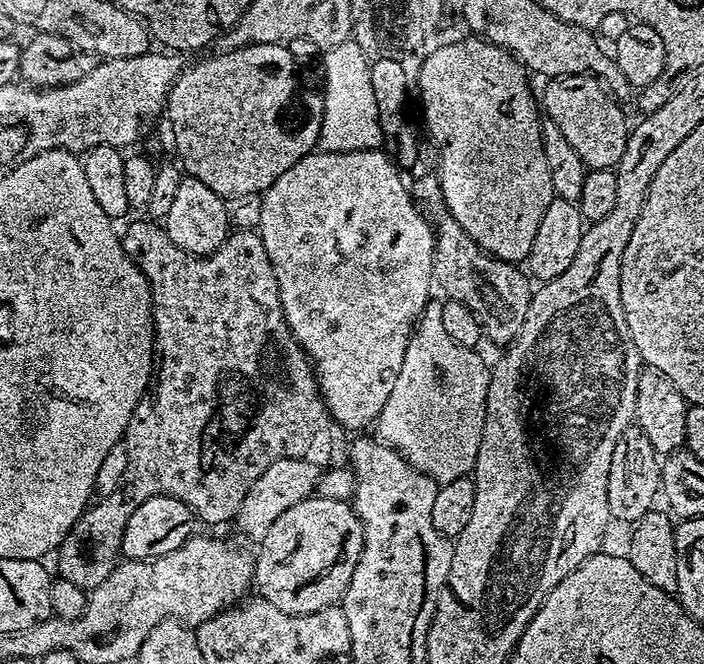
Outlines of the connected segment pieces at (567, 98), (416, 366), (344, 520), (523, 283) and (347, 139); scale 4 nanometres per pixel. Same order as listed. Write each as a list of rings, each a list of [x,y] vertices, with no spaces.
[[[591,74],[574,76],[553,76],[547,81],[542,96],[542,108],[547,119],[562,130],[566,142],[574,146],[578,158],[589,170],[593,168],[615,169],[622,158],[622,150],[626,150],[630,123],[619,108],[617,97],[610,94],[609,89],[597,77]]]
[[[436,298],[429,299],[424,312],[416,322],[416,328],[412,332],[410,342],[406,346],[406,358],[402,358],[402,370],[398,370],[398,378],[394,382],[394,390],[390,390],[390,398],[386,398],[386,406],[382,406],[382,414],[374,425],[375,431],[380,431],[378,436],[383,443],[395,448],[419,472],[424,472],[431,480],[435,480],[437,485],[449,484],[458,478],[468,476],[476,467],[478,446],[482,442],[482,426],[486,418],[486,394],[488,393],[488,378],[490,375],[489,365],[487,363],[484,365],[484,360],[478,353],[479,351],[476,348],[458,346],[458,342],[454,342],[454,338],[450,338],[450,334],[446,334],[446,330],[442,327],[442,303],[439,299],[436,300]]]
[[[315,494],[307,496],[302,502],[294,502],[294,506],[290,506],[290,510],[283,512],[274,522],[274,526],[270,526],[270,530],[266,530],[259,537],[260,553],[257,551],[254,556],[254,588],[255,591],[266,602],[270,602],[270,606],[278,606],[278,610],[284,611],[285,614],[314,614],[314,610],[326,610],[327,608],[335,608],[341,603],[346,594],[346,590],[350,586],[350,578],[354,578],[354,566],[358,566],[358,558],[364,549],[364,531],[362,530],[362,522],[356,517],[356,511],[353,510],[348,500],[335,500],[334,498],[322,498]]]
[[[432,196],[432,204],[423,204],[422,211],[436,233],[434,242],[434,266],[432,279],[435,287],[445,293],[447,299],[462,302],[474,314],[480,324],[481,333],[499,346],[507,346],[515,340],[522,322],[526,322],[526,310],[532,301],[533,285],[523,271],[520,272],[510,260],[499,260],[491,256],[458,226],[456,219],[448,213],[443,196]]]
[[[349,38],[338,46],[327,49],[324,56],[324,113],[322,114],[322,130],[319,147],[325,152],[361,152],[367,148],[376,150],[384,144],[382,126],[378,118],[378,102],[374,102],[374,86],[372,85],[372,66],[368,56]]]

